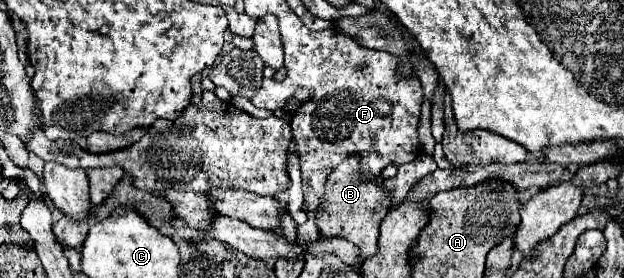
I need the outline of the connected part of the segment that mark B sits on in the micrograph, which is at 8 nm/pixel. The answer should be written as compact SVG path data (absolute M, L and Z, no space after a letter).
M361 155L347 157L335 173L329 175L325 187L325 203L317 211L317 227L325 237L341 237L355 243L361 251L361 257L371 257L377 251L379 221L385 217L389 199L393 191L387 191L379 175L365 175L359 169Z

